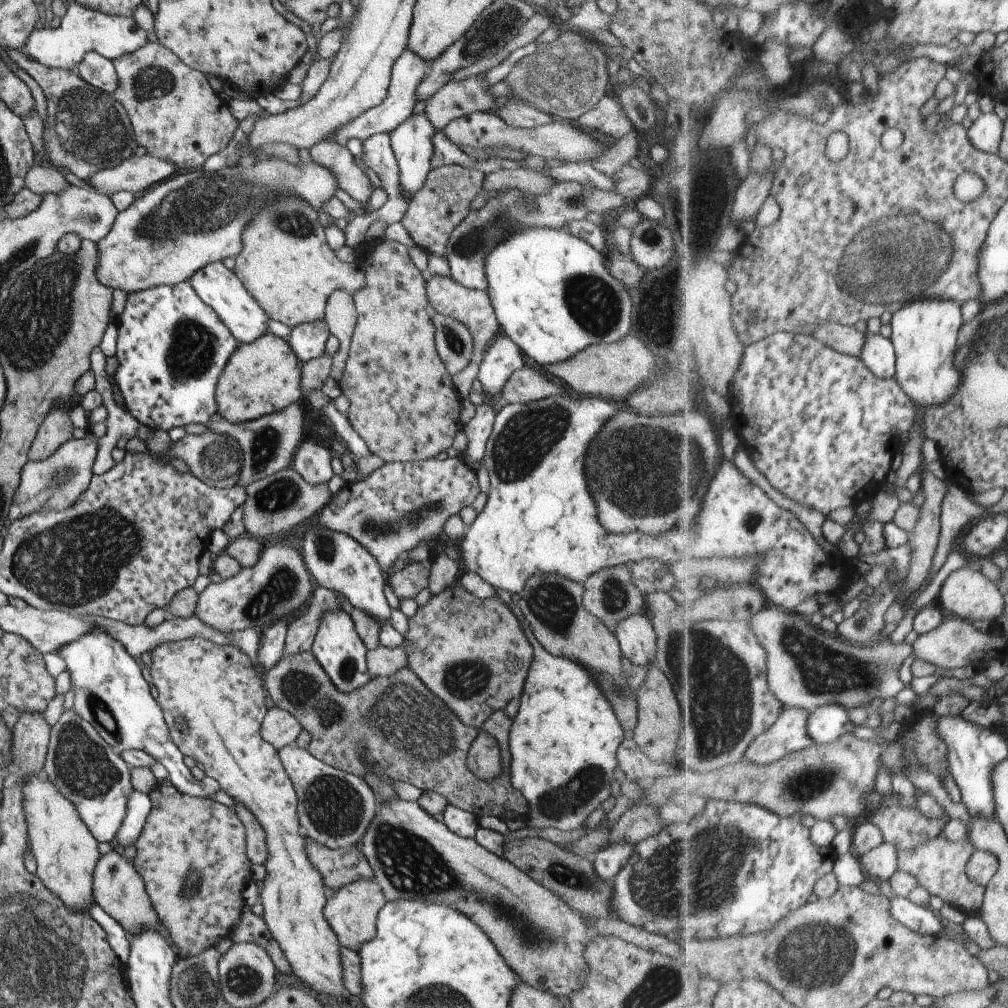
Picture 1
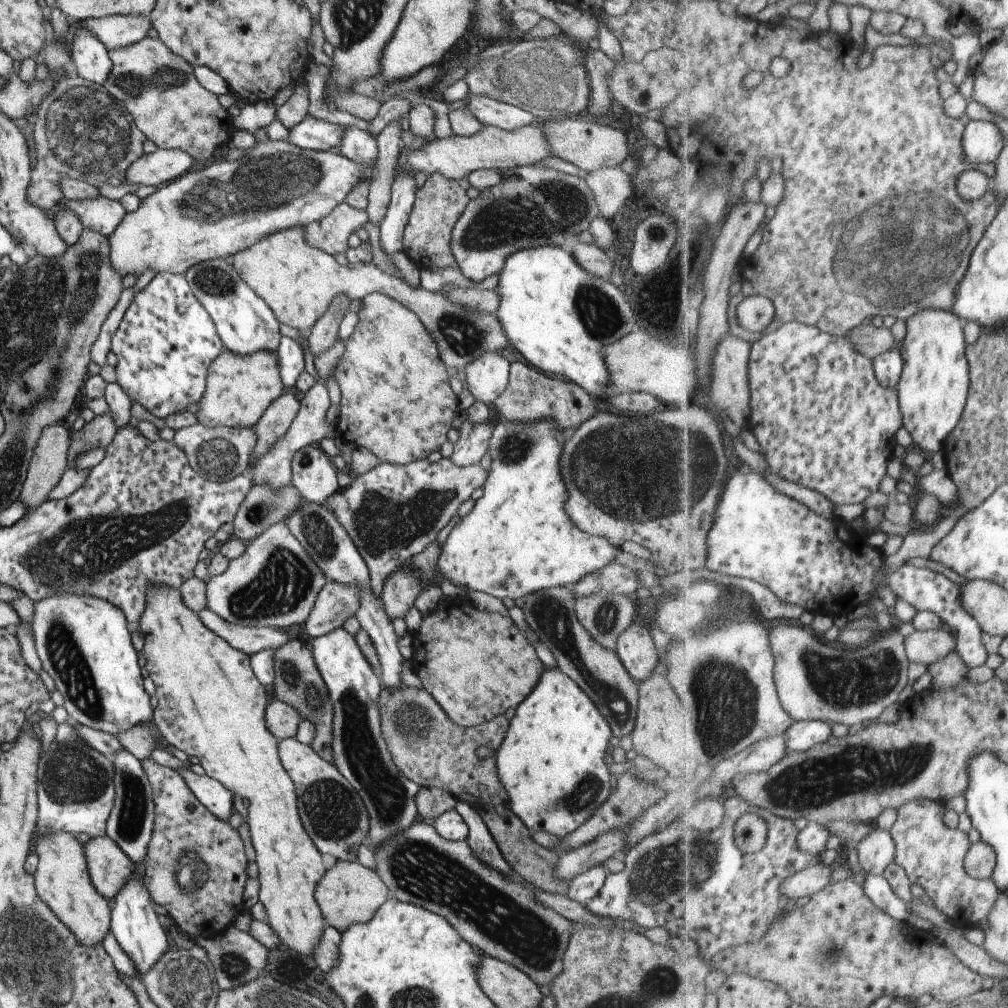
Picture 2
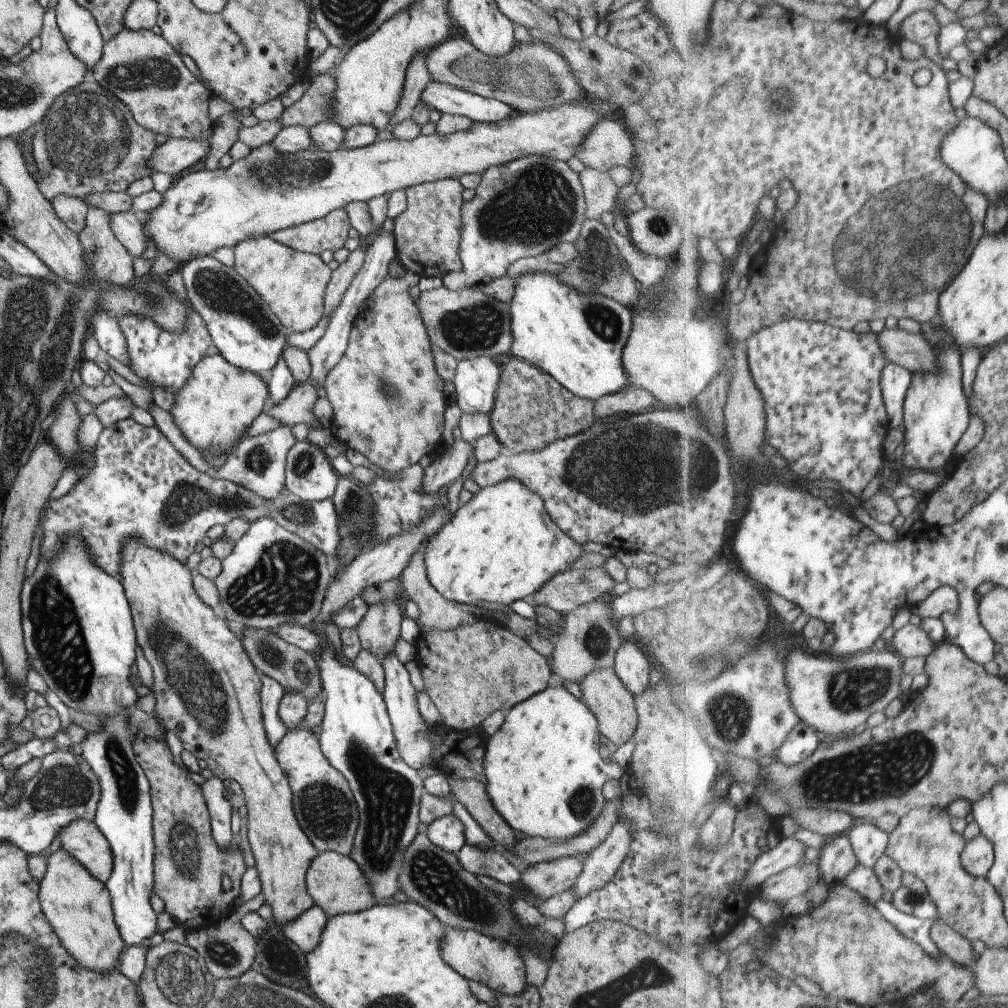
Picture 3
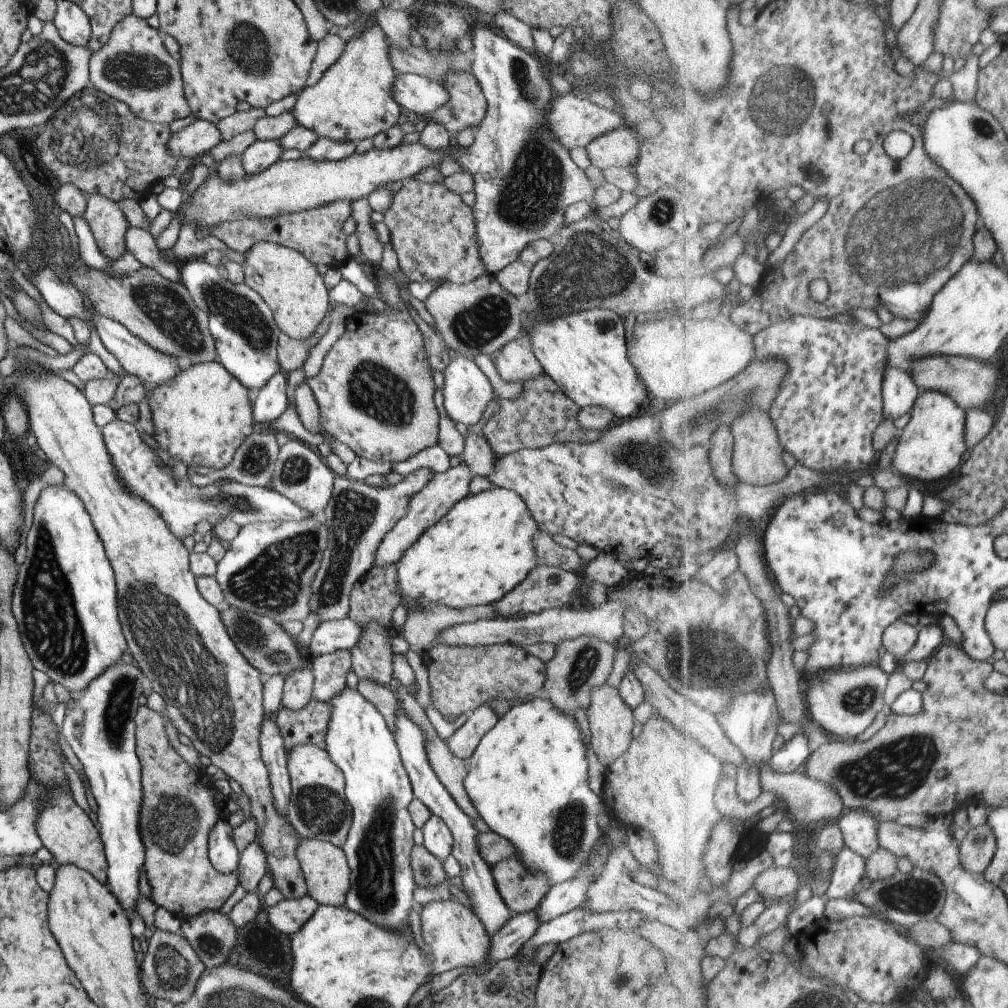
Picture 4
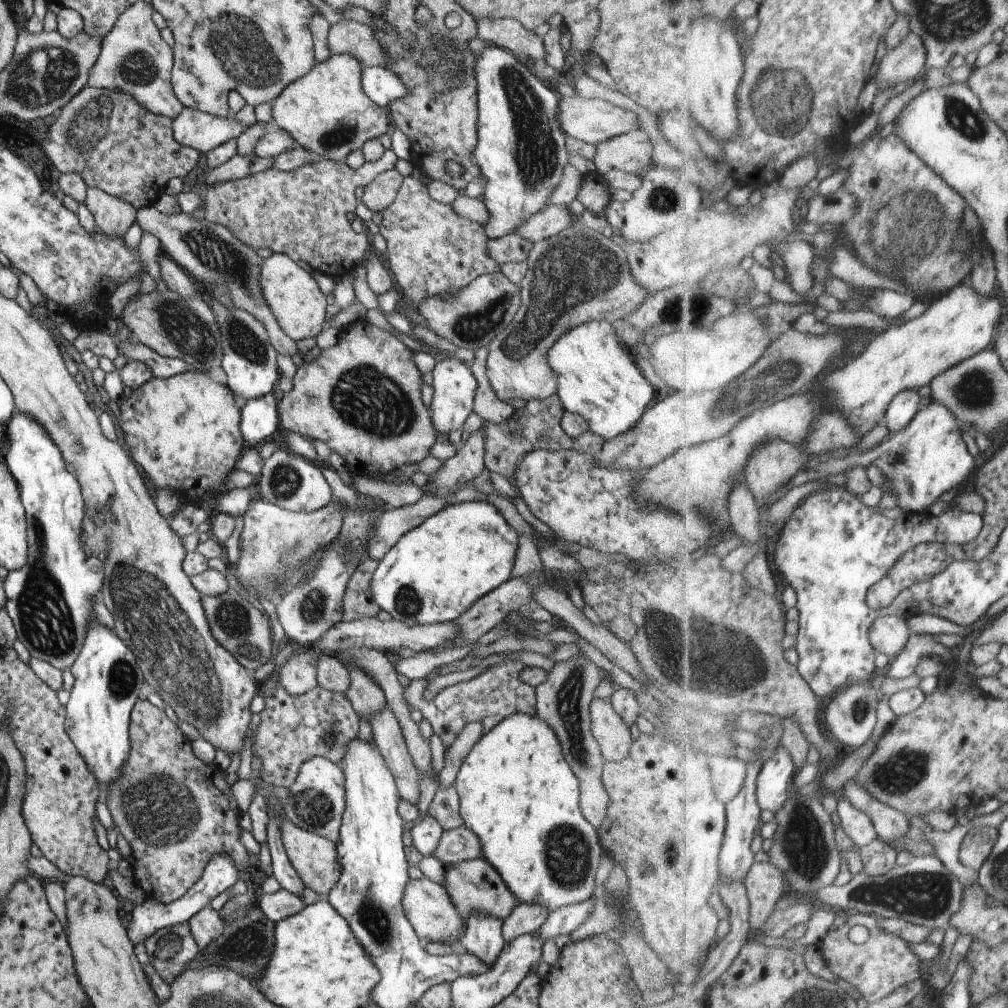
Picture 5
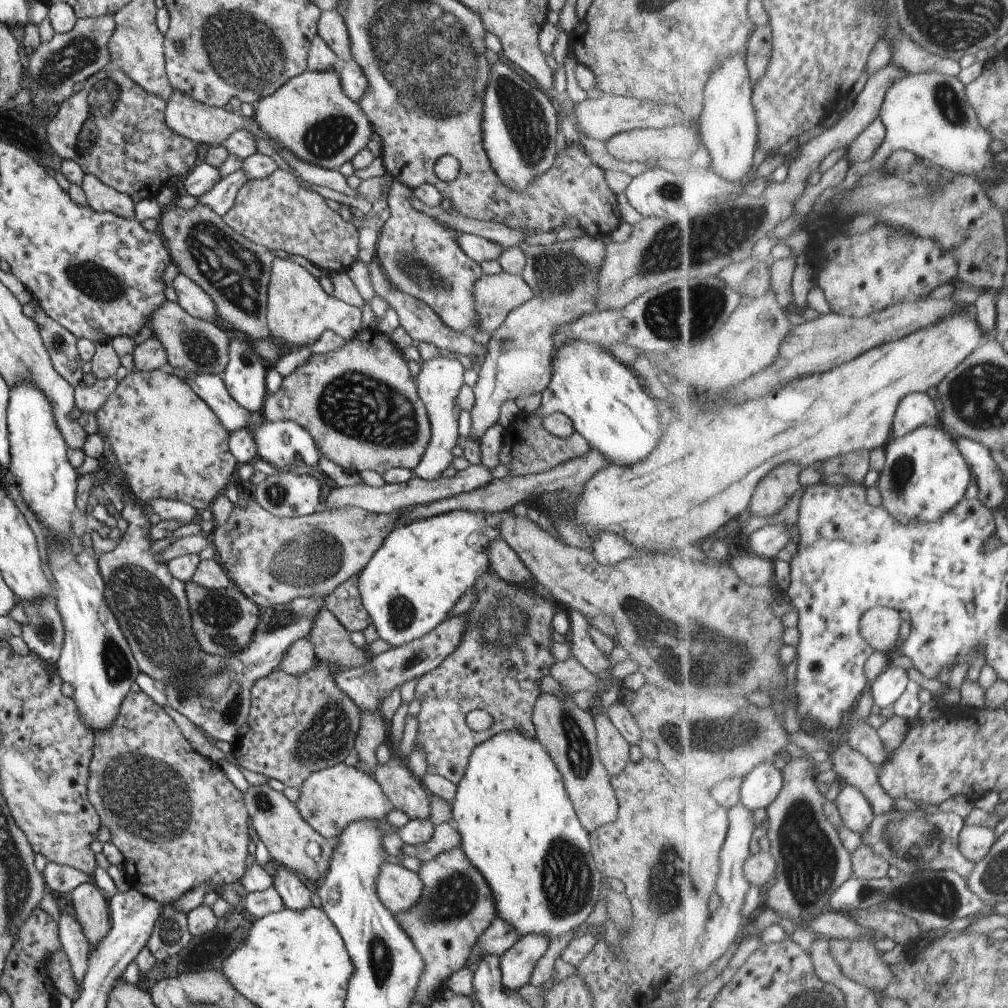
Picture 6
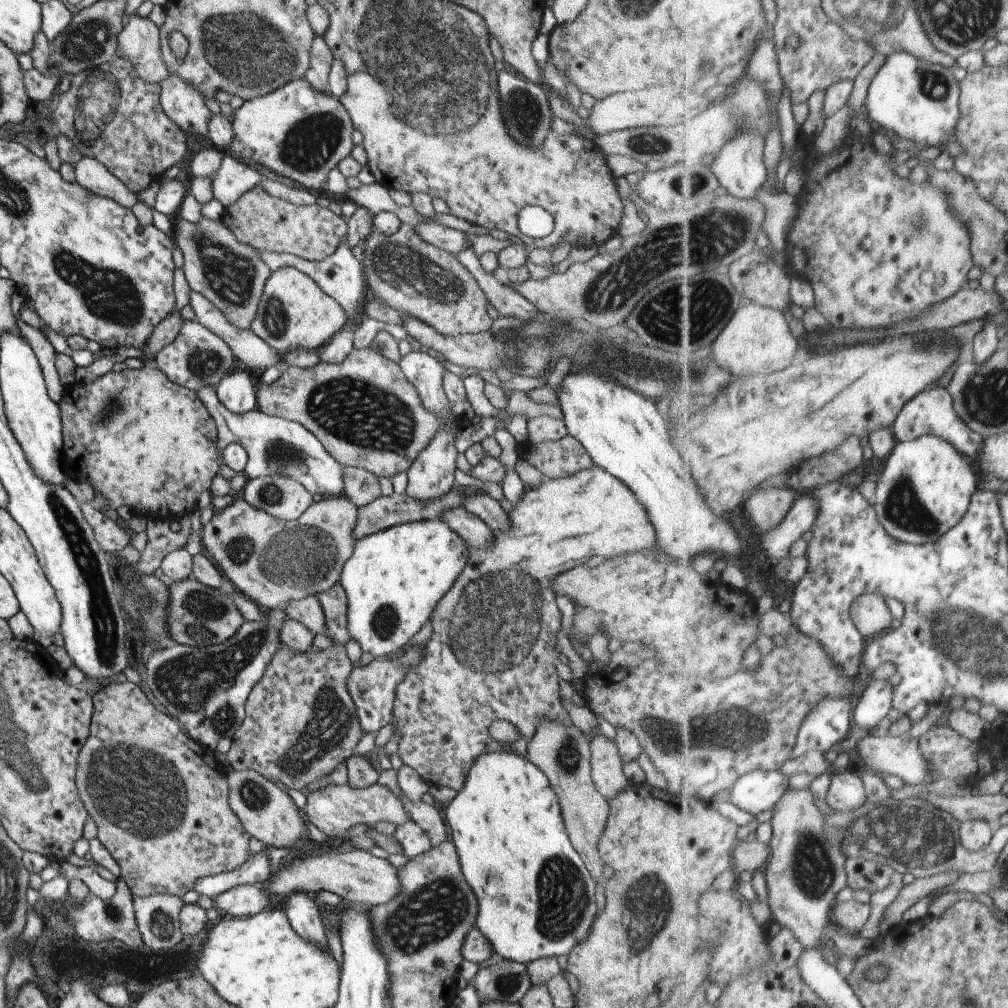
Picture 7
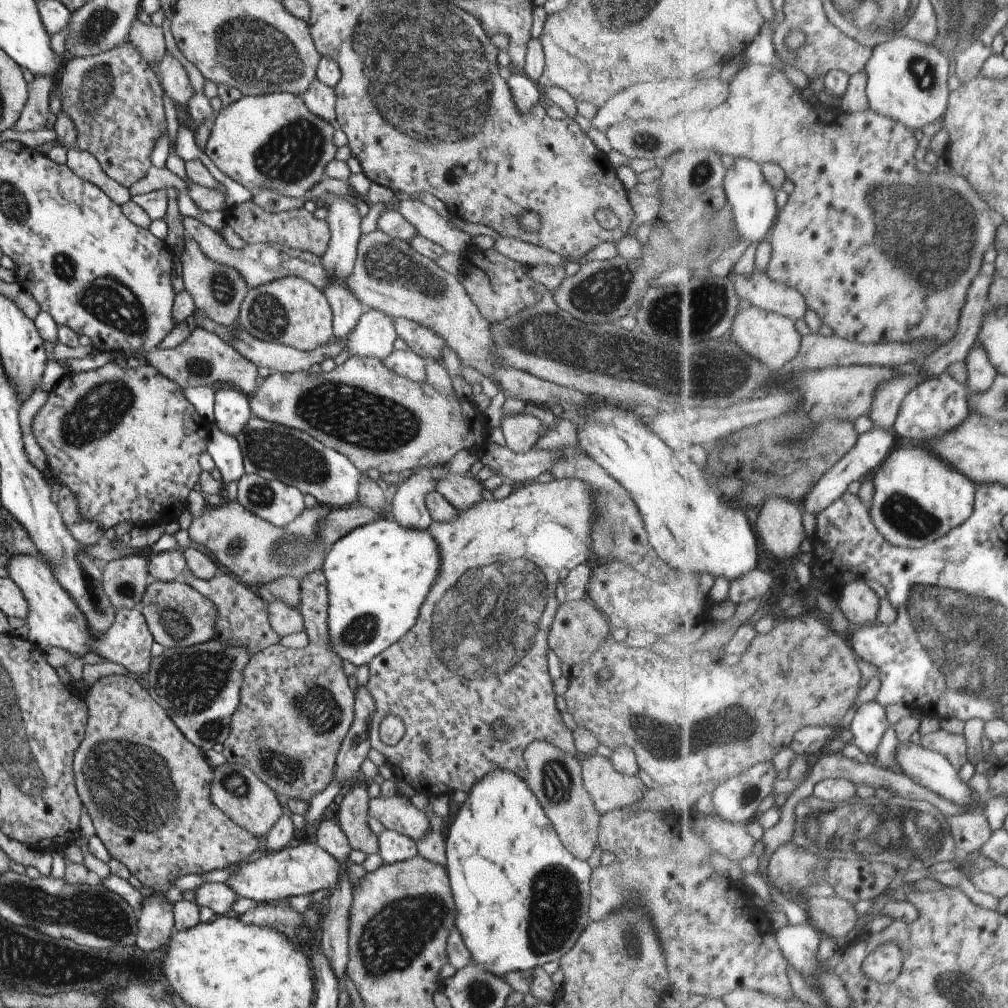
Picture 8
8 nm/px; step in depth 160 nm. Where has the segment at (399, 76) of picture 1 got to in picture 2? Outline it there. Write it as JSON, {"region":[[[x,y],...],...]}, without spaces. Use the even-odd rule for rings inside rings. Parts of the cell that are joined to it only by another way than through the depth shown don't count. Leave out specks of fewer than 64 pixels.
{"region":[[[306,116],[288,130],[288,142],[300,149],[328,151],[340,144],[346,128]]]}

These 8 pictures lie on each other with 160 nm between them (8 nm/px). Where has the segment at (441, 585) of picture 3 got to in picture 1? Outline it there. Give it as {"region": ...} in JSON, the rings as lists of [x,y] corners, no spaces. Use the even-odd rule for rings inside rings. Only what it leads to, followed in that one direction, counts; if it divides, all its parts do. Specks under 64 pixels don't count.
{"region":[[[563,393],[561,396],[547,396],[529,404],[508,404],[494,415],[481,462],[489,478],[487,502],[471,525],[465,527],[458,545],[458,563],[463,573],[475,574],[495,590],[519,594],[524,589],[526,580],[533,574],[553,573],[565,580],[582,584],[587,576],[603,568],[627,565],[640,559],[659,561],[674,558],[683,565],[695,566],[703,559],[733,558],[735,555],[741,558],[751,556],[752,553],[763,556],[763,564],[759,566],[754,582],[767,596],[768,603],[786,611],[793,612],[795,606],[806,600],[833,600],[845,592],[852,573],[855,572],[851,566],[851,558],[842,555],[834,558],[825,553],[815,542],[813,534],[794,514],[777,506],[761,488],[724,458],[703,500],[701,514],[697,516],[697,520],[693,520],[693,524],[677,524],[661,536],[643,536],[641,532],[609,534],[607,530],[603,530],[597,520],[595,502],[585,484],[583,452],[593,436],[597,436],[603,422],[613,418],[619,407],[615,405],[613,400],[609,402],[602,396],[569,398],[569,394]]]}

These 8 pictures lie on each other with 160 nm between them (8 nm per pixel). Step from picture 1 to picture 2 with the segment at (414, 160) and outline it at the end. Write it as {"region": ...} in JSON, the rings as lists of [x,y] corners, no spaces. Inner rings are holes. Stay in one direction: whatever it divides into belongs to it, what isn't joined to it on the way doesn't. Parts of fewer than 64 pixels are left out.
{"region":[[[397,171],[390,186],[390,201],[380,220],[379,243],[387,255],[402,250],[402,230],[414,203],[415,182],[407,171]]]}

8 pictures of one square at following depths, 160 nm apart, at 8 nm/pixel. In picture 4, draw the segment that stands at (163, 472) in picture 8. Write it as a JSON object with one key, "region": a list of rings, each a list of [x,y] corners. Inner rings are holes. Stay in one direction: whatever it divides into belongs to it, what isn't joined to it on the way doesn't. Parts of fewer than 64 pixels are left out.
{"region":[[[215,361],[191,365],[172,376],[169,381],[147,387],[144,398],[150,408],[156,434],[148,440],[153,447],[165,449],[175,460],[181,460],[187,468],[193,465],[223,468],[230,463],[237,447],[252,433],[252,402],[247,397],[247,390],[220,362]]]}

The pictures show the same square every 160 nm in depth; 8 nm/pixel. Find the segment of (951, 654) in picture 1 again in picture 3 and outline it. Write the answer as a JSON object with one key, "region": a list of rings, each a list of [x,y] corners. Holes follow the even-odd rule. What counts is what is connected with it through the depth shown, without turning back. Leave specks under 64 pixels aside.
{"region":[[[907,624],[894,633],[890,646],[903,659],[917,656],[924,656],[927,659],[939,644],[935,644],[929,633],[921,626]]]}

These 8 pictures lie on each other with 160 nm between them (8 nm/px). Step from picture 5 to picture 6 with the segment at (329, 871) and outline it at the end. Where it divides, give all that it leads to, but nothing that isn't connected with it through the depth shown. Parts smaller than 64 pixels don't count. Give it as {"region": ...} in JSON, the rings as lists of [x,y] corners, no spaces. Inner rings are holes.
{"region":[[[265,783],[251,785],[245,793],[242,793],[242,799],[258,839],[264,844],[275,863],[289,868],[299,876],[305,876],[311,882],[324,878],[330,863],[332,840],[323,838],[313,830],[301,818],[294,803]]]}

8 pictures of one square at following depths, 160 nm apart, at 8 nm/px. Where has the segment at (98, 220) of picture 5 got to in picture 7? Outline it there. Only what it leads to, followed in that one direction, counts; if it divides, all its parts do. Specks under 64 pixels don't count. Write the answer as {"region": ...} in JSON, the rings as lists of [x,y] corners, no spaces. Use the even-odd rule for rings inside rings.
{"region":[[[82,157],[73,166],[74,180],[86,191],[111,199],[119,206],[130,209],[138,200],[120,180],[107,172],[107,169],[95,159]]]}

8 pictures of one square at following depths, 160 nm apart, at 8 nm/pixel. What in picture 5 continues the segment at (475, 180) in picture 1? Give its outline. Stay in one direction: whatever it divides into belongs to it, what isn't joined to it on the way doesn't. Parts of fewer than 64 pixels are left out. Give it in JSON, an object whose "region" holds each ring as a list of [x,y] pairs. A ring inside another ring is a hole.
{"region":[[[411,176],[403,177],[393,202],[382,210],[378,229],[386,244],[387,264],[392,270],[393,278],[401,288],[401,294],[405,294],[413,302],[418,303],[421,299],[433,295],[448,297],[479,275],[500,270],[500,265],[488,257],[488,238],[484,233],[484,226],[459,216],[450,203],[433,200],[427,187]]]}

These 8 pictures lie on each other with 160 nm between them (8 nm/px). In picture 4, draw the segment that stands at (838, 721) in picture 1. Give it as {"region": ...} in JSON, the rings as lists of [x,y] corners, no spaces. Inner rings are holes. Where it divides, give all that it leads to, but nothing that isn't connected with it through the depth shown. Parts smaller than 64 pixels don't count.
{"region":[[[797,733],[774,753],[769,762],[778,773],[794,773],[811,756],[808,734]]]}

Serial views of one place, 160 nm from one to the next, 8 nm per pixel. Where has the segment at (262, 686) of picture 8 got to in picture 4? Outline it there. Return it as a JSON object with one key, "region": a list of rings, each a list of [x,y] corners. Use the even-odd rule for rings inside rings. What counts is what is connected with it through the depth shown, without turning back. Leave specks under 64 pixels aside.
{"region":[[[396,566],[371,567],[350,588],[348,617],[359,625],[375,621],[390,628],[391,612],[400,604]],[[313,698],[299,710],[279,708],[276,725],[282,736],[286,752],[295,745],[311,743],[324,750],[324,736],[329,718],[328,702]]]}

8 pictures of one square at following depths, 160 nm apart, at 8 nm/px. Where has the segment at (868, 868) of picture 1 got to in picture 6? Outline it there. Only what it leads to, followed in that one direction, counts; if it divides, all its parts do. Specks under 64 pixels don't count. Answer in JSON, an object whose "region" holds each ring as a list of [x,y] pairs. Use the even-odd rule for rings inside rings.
{"region":[[[842,784],[835,804],[845,826],[861,835],[869,830],[875,820],[873,807],[859,787]]]}

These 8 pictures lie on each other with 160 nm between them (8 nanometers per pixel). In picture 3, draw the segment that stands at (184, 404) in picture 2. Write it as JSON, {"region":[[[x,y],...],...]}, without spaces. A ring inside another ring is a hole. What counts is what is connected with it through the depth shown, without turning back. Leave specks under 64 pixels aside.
{"region":[[[173,270],[161,279],[164,282],[164,287],[170,293],[173,293],[185,307],[185,318],[182,320],[182,329],[178,333],[169,332],[149,317],[136,315],[135,313],[125,313],[115,319],[121,334],[124,336],[129,370],[141,380],[145,380],[150,386],[165,388],[165,390],[169,390],[171,394],[175,395],[185,386],[192,368],[205,357],[203,354],[211,346],[212,340],[207,332],[204,320],[192,307],[188,299],[179,272]]]}

